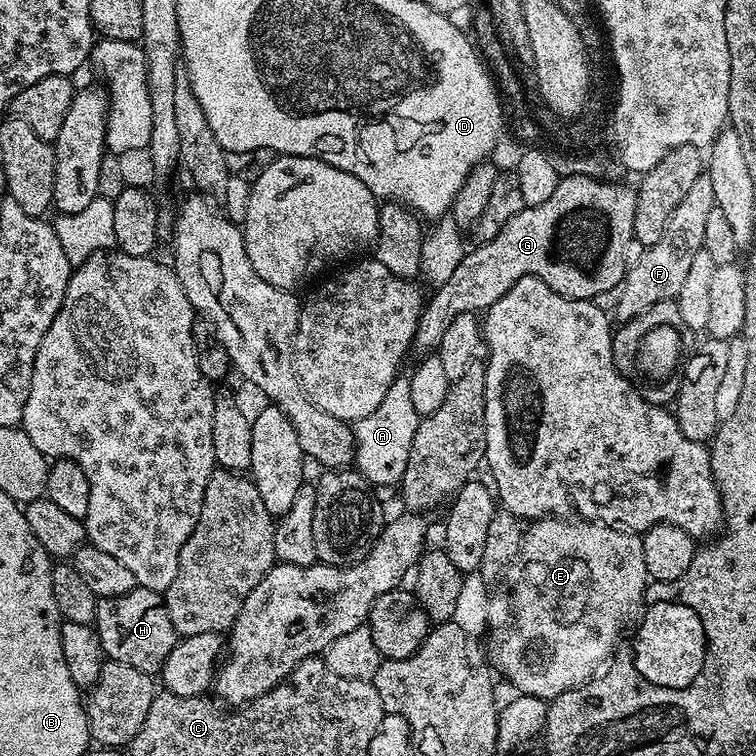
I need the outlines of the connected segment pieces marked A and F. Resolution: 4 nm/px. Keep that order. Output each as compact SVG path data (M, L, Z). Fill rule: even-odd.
M397 378L390 386L390 390L386 390L386 398L378 402L378 410L374 410L374 414L366 414L366 418L355 421L356 459L354 464L369 485L399 485L400 479L404 477L414 434L418 430L421 419L414 410L414 402L410 398L410 382L407 378Z
M705 174L698 178L698 182L694 182L694 186L690 186L682 202L674 206L674 214L670 214L670 222L666 222L662 238L647 245L638 262L627 265L624 282L619 287L621 297L614 311L615 319L617 316L620 320L634 322L638 314L645 312L650 306L676 299L676 295L682 290L694 254L701 252L704 247L706 218L714 207L714 186L710 186L710 178Z

